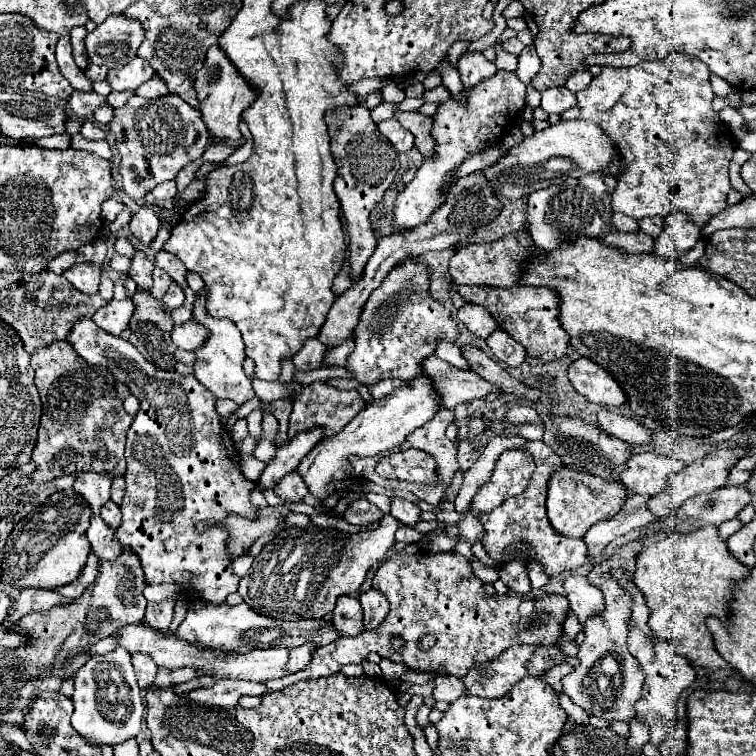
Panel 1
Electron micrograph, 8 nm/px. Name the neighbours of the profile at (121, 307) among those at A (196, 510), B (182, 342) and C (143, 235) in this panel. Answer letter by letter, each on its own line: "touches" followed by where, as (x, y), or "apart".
A: touches (103, 329)
B: apart
C: apart

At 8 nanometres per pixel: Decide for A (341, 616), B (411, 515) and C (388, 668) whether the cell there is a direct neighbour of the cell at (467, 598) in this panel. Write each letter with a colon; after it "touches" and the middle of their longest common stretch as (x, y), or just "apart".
A: touches (352, 635)
B: apart
C: touches (395, 661)

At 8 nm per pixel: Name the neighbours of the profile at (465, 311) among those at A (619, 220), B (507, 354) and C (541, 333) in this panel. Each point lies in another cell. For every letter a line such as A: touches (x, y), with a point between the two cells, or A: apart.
A: apart
B: touches (490, 332)
C: touches (487, 310)

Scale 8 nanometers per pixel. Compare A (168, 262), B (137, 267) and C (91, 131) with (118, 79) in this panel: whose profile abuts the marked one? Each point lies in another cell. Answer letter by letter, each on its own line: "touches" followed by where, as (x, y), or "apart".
A: apart
B: apart
C: apart

